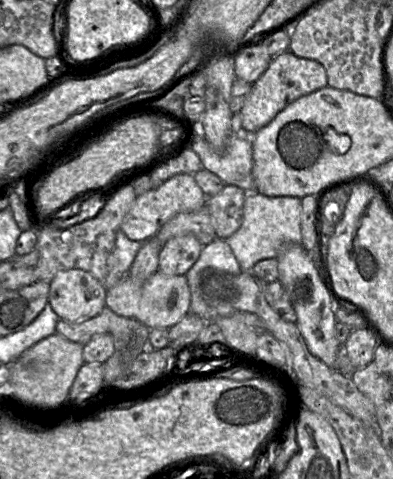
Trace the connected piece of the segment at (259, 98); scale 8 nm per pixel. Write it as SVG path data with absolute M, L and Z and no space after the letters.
M289 50L273 57L264 74L252 84L240 110L243 134L253 135L270 123L291 102L327 86L325 68L319 62L295 56Z

